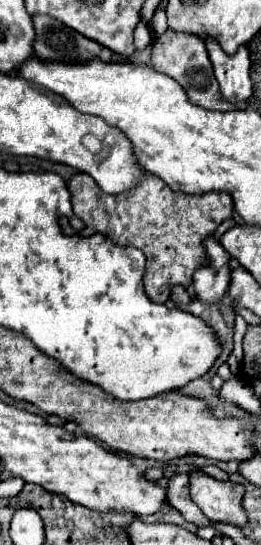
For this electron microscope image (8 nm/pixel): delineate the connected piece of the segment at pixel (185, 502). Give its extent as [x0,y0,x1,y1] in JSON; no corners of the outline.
[166,473,210,527]

